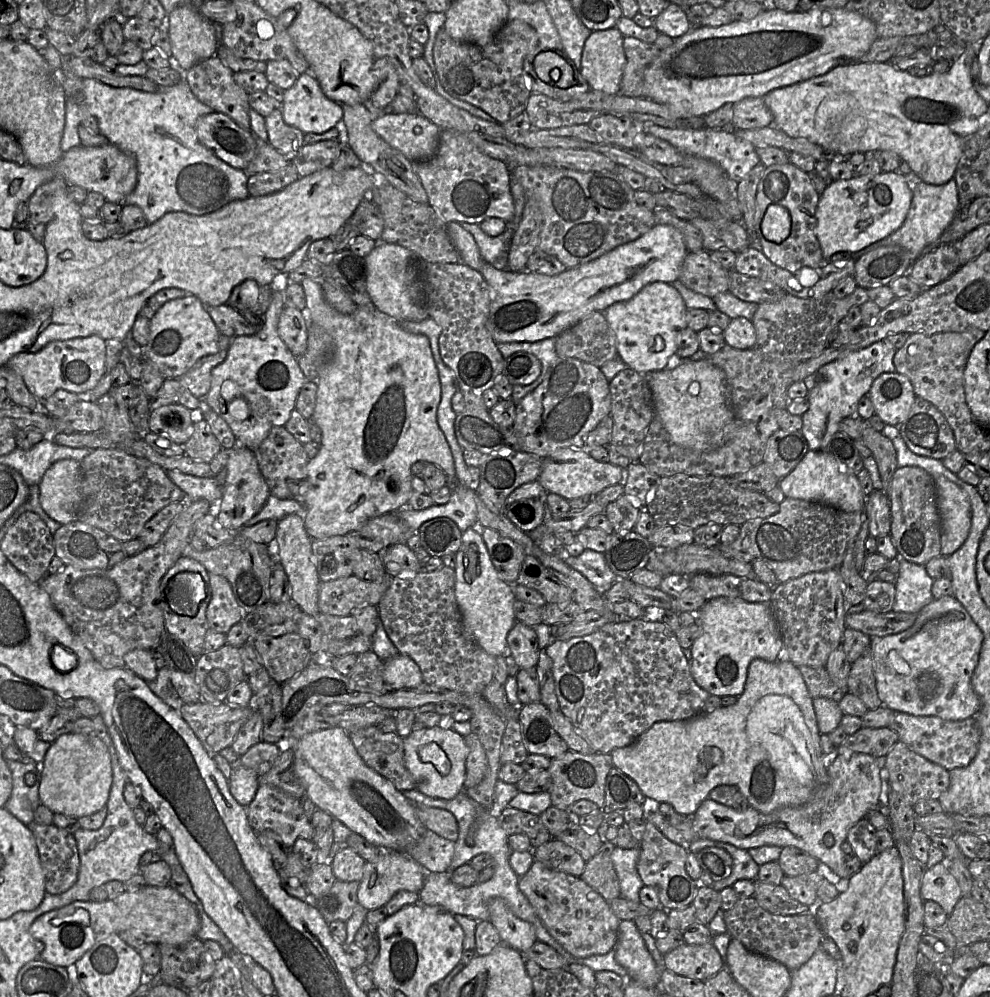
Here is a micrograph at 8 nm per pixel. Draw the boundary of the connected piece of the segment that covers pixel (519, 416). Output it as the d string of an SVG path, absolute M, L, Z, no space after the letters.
M557 357L544 380L516 404L516 417L512 428L520 439L520 451L544 459L561 448L585 448L586 437L610 414L610 410L609 381L600 368L576 358Z

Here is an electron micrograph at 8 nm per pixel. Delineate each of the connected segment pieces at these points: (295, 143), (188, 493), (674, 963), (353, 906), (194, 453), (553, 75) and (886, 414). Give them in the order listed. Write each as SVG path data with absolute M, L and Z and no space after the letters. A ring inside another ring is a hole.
M277 107L269 116L265 117L265 127L268 143L288 162L291 162L304 145L305 133L284 122L280 107Z
M178 470L167 471L169 479L185 494L186 501L206 500L209 503L221 498L223 487L214 478L201 478Z
M685 943L663 955L664 968L681 976L705 981L725 968L725 962L713 943Z
M336 880L326 894L308 904L317 908L327 923L347 922L355 910L361 907L357 898L358 888L357 881Z
M205 420L193 424L193 433L184 444L184 455L200 462L210 463L221 449L221 444Z
M543 51L534 61L538 77L545 83L568 88L575 82L573 66L555 51Z
M893 372L883 373L873 381L868 397L875 415L885 424L898 427L907 418L917 396L909 378Z

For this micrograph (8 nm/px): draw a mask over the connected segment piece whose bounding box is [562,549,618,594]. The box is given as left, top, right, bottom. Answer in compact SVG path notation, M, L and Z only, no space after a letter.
M585 549L579 556L565 554L564 562L588 579L595 589L604 594L618 580L606 563L603 553Z

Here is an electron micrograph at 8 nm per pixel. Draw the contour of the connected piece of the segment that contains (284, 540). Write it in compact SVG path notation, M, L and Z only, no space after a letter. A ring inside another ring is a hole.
M291 514L277 521L276 538L273 545L274 558L282 566L289 579L291 601L303 613L317 617L319 614L318 595L320 579L311 549L312 539L306 532L302 517L297 514Z

